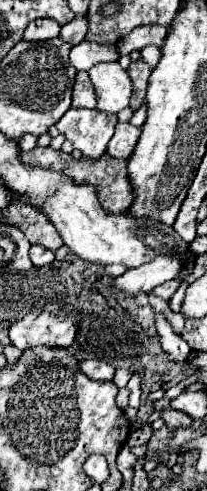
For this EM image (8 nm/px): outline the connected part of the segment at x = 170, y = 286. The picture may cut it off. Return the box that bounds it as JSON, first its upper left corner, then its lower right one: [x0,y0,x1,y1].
[153,279,181,301]

